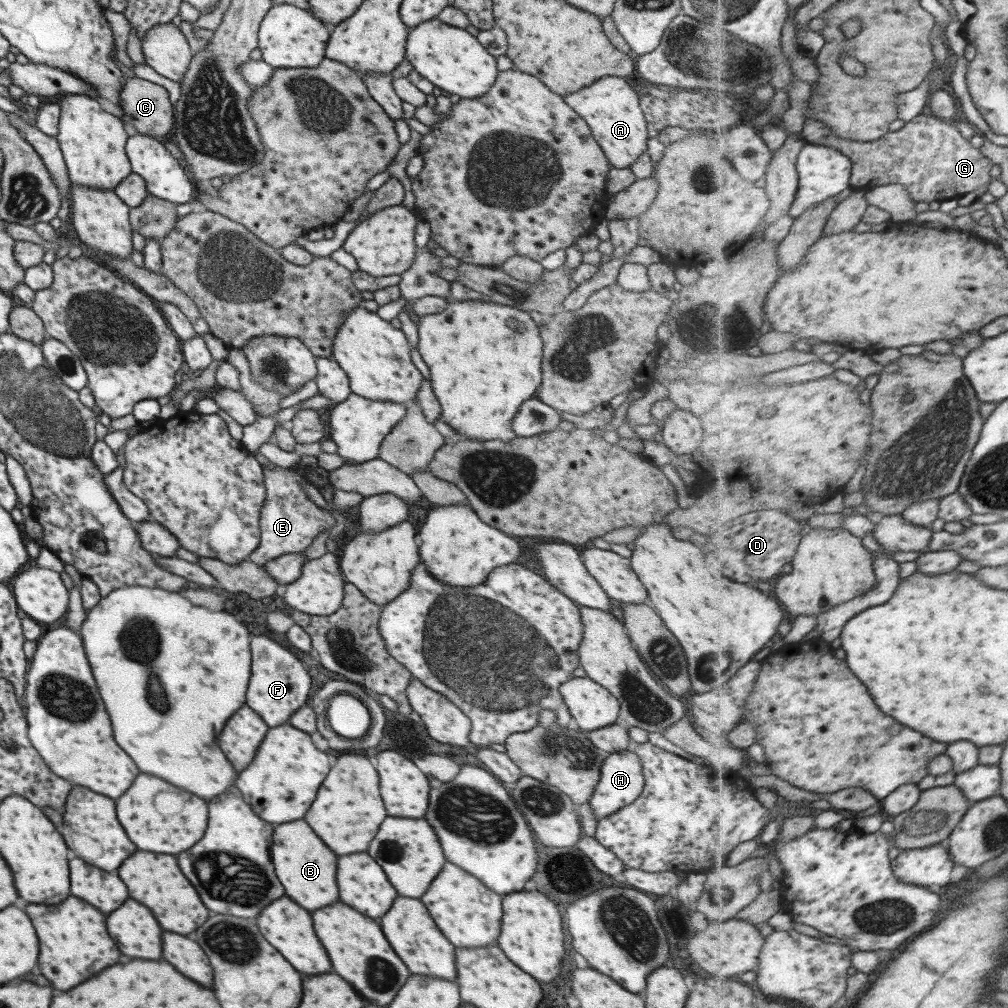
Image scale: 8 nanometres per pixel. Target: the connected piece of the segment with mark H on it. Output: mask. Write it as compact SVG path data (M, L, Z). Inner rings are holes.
M631 748L608 754L601 763L597 784L587 802L596 822L633 802L643 785L641 763Z

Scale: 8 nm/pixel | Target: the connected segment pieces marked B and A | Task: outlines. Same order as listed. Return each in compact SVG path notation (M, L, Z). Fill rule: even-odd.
M289 822L279 824L273 830L273 844L271 844L271 862L275 868L277 880L283 884L285 894L297 902L305 910L317 910L337 900L337 886L335 886L335 854L327 850L327 846L311 832L311 828L303 822Z
M605 76L577 92L562 98L590 128L591 135L603 151L610 168L629 168L646 150L646 122L638 106L637 94L623 77Z

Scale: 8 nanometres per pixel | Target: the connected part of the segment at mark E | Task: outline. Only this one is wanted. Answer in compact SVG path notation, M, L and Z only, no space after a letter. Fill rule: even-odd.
M268 462L262 466L262 471L266 497L259 510L259 543L257 548L247 556L247 560L257 566L263 566L267 561L278 556L304 551L313 542L315 536L326 528L330 529L335 524L335 520L328 512L321 507L317 507L309 500L305 491L300 489L297 482L310 482L307 479L307 470L299 464L281 468Z

